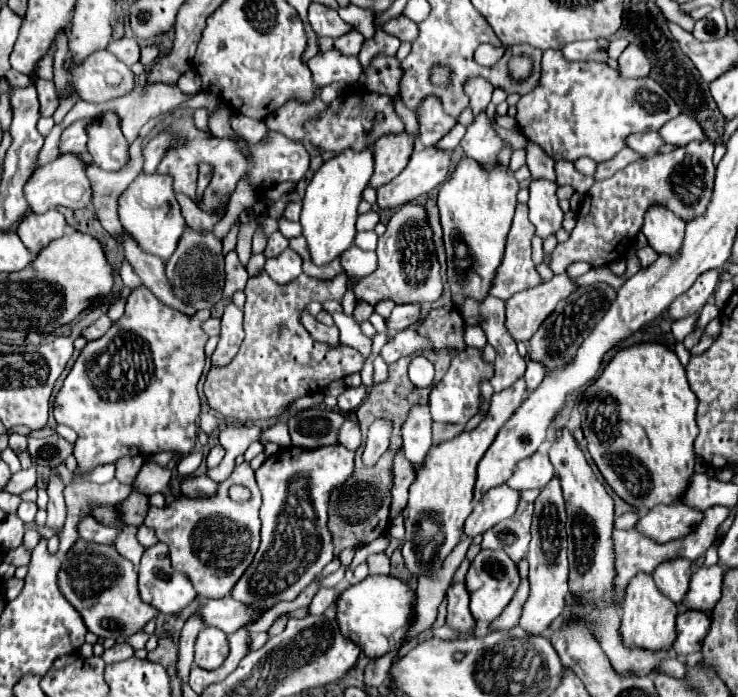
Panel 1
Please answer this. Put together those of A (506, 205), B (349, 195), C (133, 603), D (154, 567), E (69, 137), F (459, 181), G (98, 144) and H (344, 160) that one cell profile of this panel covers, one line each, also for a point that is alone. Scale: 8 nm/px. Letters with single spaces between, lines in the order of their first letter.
A F
B H
C
D
E
G

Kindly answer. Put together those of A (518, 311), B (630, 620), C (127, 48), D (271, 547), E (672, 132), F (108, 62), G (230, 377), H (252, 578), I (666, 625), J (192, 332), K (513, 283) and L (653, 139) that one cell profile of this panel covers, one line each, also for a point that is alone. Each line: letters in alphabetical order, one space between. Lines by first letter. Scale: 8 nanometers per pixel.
A
B I
C
D H
E
F
G
J
K
L

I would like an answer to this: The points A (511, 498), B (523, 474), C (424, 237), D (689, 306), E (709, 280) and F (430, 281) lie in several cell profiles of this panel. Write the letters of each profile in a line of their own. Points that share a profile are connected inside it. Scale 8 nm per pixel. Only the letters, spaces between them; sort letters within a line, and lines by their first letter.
A
B
C F
D E

